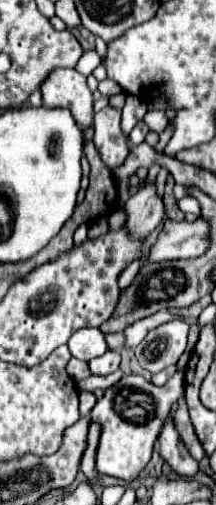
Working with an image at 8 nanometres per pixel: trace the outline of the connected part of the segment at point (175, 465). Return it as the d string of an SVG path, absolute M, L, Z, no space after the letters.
M172 416L166 418L166 424L162 426L162 432L158 434L158 450L160 450L160 456L178 474L192 476L192 474L198 472L198 462L192 458L186 444L182 442L182 438L180 438L176 426L174 426Z

